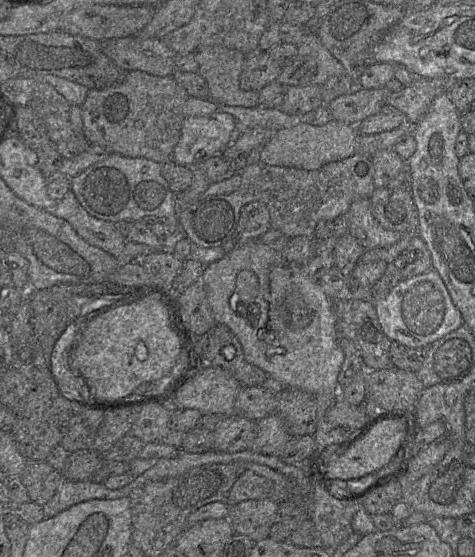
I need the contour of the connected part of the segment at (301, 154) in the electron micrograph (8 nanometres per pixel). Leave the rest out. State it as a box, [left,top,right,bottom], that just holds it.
[260,118,359,170]

